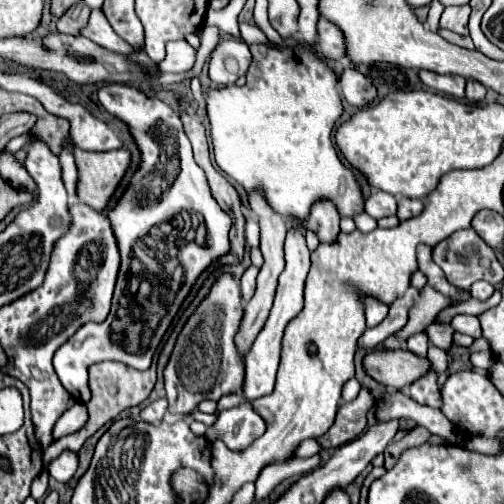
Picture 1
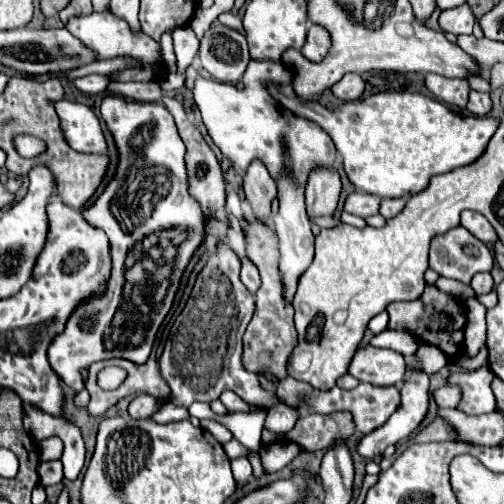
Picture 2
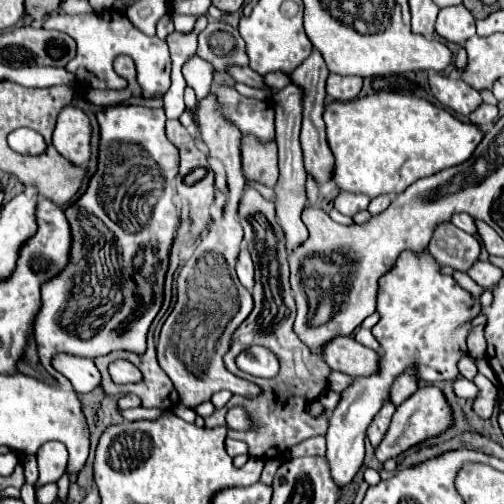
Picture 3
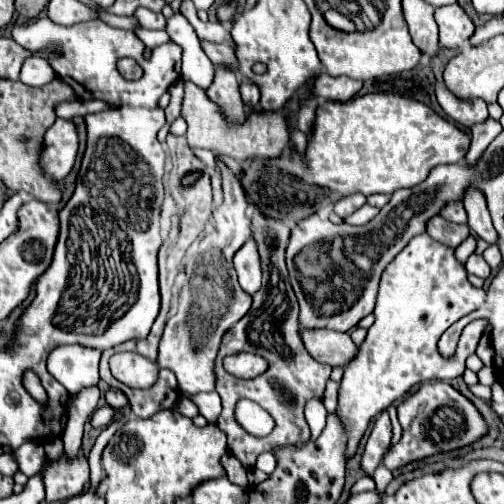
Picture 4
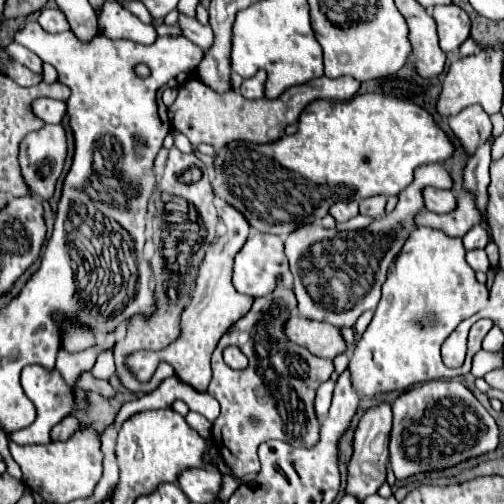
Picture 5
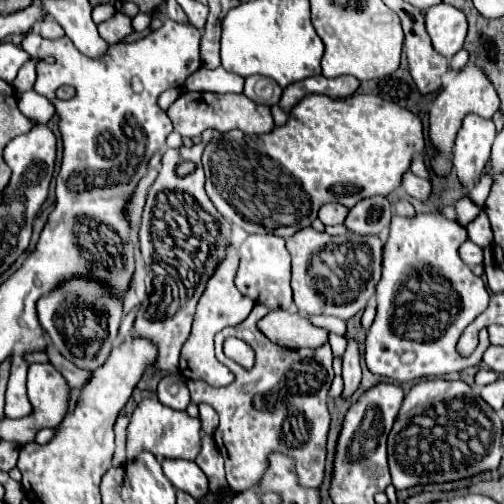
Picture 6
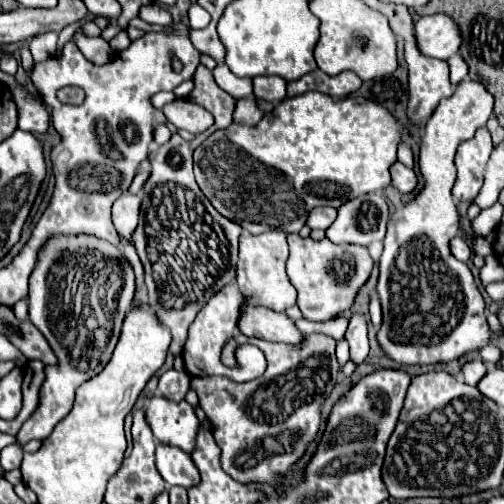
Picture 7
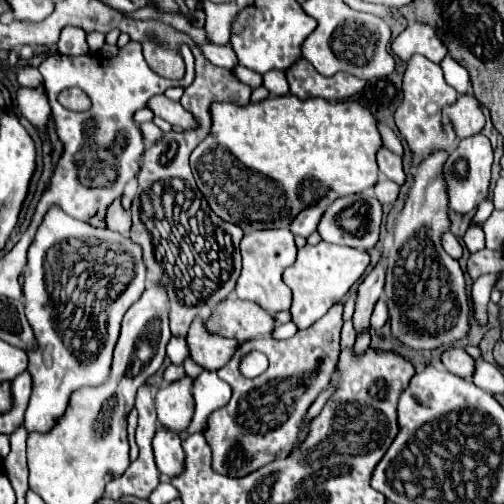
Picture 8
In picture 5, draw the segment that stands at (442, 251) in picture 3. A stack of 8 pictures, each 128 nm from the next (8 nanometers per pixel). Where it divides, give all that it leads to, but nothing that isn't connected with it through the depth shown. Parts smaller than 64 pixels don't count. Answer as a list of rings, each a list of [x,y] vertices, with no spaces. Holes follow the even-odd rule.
[[[462,192],[458,196],[456,212],[434,214],[434,212],[422,210],[420,214],[416,214],[416,224],[440,228],[448,236],[464,236],[472,226],[480,224],[480,212],[476,212],[476,208],[472,208],[472,196],[468,196],[468,192]]]

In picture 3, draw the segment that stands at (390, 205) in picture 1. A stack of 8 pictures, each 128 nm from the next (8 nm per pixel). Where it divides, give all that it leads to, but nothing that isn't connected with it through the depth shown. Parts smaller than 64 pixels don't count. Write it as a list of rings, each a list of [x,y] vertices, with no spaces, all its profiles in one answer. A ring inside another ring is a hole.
[[[340,192],[338,198],[334,200],[334,208],[342,212],[344,216],[354,216],[356,212],[368,208],[370,198],[364,194],[352,194],[352,192]]]

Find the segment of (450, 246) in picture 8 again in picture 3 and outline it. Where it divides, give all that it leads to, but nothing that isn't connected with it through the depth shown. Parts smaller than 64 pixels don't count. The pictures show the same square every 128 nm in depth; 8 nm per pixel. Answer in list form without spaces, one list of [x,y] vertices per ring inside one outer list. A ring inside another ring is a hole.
[[[478,260],[476,264],[472,264],[472,268],[468,270],[468,276],[478,282],[482,288],[492,288],[500,278],[502,278],[502,270],[492,266],[490,262],[482,262]]]

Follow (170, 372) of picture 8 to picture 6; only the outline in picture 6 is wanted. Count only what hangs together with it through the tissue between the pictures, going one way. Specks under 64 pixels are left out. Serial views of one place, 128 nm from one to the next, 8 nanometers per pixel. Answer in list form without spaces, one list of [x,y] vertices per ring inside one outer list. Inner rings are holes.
[[[178,372],[168,374],[158,382],[158,398],[166,406],[172,406],[176,410],[186,410],[186,406],[190,404],[190,394]]]

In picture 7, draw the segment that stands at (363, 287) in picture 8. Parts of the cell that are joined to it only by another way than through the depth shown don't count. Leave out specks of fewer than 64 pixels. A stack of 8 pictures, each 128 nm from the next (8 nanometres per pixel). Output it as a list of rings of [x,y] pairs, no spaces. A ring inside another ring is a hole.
[[[354,312],[346,330],[346,340],[350,344],[350,358],[360,364],[368,356],[368,322],[362,312]]]

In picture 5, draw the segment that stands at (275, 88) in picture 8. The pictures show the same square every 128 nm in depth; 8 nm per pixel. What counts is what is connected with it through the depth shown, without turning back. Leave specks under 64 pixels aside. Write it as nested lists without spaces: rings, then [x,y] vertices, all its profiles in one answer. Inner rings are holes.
[[[259,70],[256,76],[248,78],[242,82],[240,86],[240,94],[244,98],[264,98],[264,84],[266,84],[266,72],[264,70]]]

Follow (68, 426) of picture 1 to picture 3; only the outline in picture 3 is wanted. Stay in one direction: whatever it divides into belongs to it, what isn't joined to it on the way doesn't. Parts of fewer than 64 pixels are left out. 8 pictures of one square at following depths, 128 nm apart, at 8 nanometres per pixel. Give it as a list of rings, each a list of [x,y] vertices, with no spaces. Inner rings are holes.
[[[46,442],[36,452],[36,458],[38,458],[38,472],[40,474],[38,474],[38,480],[36,480],[34,488],[38,490],[42,484],[58,482],[58,478],[66,470],[66,462],[68,462],[68,452],[66,452],[64,444]]]

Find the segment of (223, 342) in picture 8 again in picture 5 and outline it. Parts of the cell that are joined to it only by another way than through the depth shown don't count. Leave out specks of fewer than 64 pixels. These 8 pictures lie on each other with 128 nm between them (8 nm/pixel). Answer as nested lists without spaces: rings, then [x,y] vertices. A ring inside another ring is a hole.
[[[228,204],[222,206],[220,222],[224,224],[224,232],[214,240],[212,248],[206,252],[206,256],[198,268],[198,280],[196,280],[192,300],[190,300],[188,308],[182,312],[182,336],[162,352],[136,352],[128,358],[128,366],[134,370],[138,380],[146,382],[154,374],[158,362],[166,360],[174,366],[176,376],[182,382],[190,384],[198,392],[204,392],[212,380],[210,356],[212,356],[218,340],[236,320],[240,320],[250,310],[254,298],[236,292],[232,286],[234,256],[244,246],[244,242],[250,234],[250,226],[244,220],[244,216],[240,216],[240,212]]]

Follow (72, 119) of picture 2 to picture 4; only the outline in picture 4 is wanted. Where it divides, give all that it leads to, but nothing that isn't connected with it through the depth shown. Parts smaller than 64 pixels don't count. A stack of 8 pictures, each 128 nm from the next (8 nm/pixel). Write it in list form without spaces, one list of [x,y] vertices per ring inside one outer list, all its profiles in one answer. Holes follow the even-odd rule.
[[[58,118],[44,134],[44,148],[40,152],[40,170],[52,182],[62,182],[74,166],[78,152],[78,134],[70,120]]]

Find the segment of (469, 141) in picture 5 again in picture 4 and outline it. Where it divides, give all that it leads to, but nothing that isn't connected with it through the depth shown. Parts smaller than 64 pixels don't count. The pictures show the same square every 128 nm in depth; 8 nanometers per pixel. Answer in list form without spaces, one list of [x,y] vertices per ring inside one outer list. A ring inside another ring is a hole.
[[[436,88],[436,98],[442,110],[460,126],[472,128],[472,124],[480,124],[480,120],[488,120],[488,110],[484,100],[458,100],[446,88]]]

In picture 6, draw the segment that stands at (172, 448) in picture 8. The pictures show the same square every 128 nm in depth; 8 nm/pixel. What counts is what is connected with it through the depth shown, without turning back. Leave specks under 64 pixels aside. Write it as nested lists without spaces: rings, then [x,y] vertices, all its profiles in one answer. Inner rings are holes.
[[[162,460],[164,476],[174,484],[174,488],[188,492],[196,500],[208,492],[208,478],[192,460]]]

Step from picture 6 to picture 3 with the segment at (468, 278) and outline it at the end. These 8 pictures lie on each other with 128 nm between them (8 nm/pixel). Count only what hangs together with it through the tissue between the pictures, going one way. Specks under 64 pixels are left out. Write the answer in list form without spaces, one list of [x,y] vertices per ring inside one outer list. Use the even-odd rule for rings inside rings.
[[[428,250],[424,252],[402,252],[396,260],[396,264],[380,278],[380,292],[376,296],[376,312],[380,314],[378,324],[372,328],[374,338],[380,344],[380,368],[372,376],[360,376],[354,378],[354,382],[340,394],[340,402],[334,408],[330,416],[330,426],[326,432],[326,458],[330,460],[330,470],[332,478],[338,486],[348,484],[354,474],[360,470],[362,460],[364,460],[364,440],[366,440],[366,430],[378,410],[384,406],[384,402],[390,398],[390,388],[392,382],[404,374],[406,370],[414,368],[418,382],[442,382],[442,380],[456,380],[458,376],[458,360],[468,354],[466,348],[466,338],[472,330],[472,324],[468,320],[476,318],[480,312],[480,300],[472,296],[468,290],[464,290],[452,276],[444,276],[440,272],[440,264],[432,260],[432,254]]]

